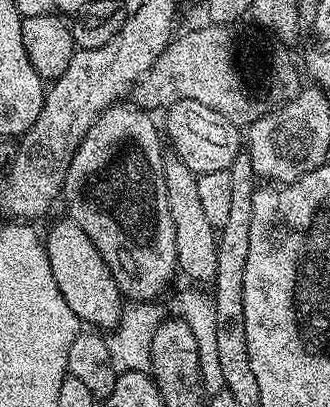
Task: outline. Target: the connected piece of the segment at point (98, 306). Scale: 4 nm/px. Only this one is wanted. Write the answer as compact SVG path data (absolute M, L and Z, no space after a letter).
M61 218L44 240L44 249L50 262L50 270L66 304L74 310L81 322L96 330L111 330L120 321L122 311L122 297L102 254L90 242L86 230L67 218Z

